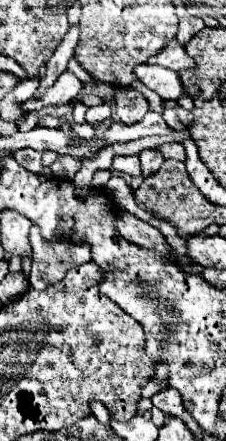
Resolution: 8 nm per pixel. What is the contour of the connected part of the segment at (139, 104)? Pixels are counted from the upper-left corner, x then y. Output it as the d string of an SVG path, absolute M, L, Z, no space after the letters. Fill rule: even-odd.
M125 89L125 93L133 93L133 99L125 99L125 97L115 97L115 113L119 117L121 123L125 125L133 125L137 121L141 121L145 117L145 113L149 111L149 103L147 99L143 99L141 95L137 95L133 89Z

